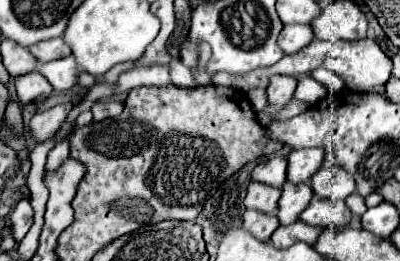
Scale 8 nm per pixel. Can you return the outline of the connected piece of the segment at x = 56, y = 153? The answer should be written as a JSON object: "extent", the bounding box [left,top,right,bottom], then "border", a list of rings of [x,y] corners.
{"extent":[45,133,69,171],"border":[[[69,133],[63,137],[63,141],[59,141],[59,143],[49,151],[45,171],[59,169],[59,165],[65,161],[65,157],[67,157],[67,155],[69,155]]]}

